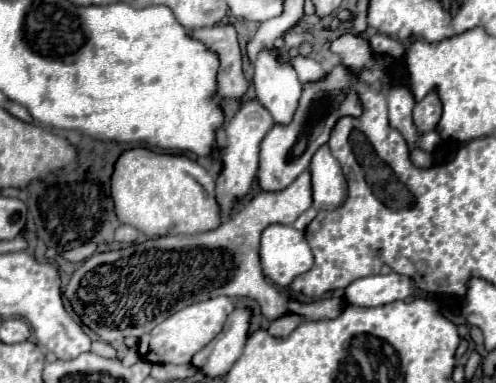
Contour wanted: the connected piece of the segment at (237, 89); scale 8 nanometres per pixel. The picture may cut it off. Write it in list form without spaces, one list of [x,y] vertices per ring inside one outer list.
[[[231,24],[211,26],[189,32],[193,38],[207,44],[221,58],[219,68],[219,96],[221,98],[241,98],[247,92],[247,80],[243,78],[243,54],[237,42],[237,32]]]

